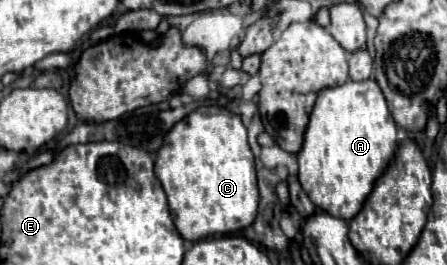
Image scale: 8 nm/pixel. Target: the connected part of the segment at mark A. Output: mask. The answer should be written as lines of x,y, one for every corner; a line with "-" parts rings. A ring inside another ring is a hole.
374,79
322,89
298,153
300,185
320,211
350,221
362,209
374,183
394,161
396,149
396,123

